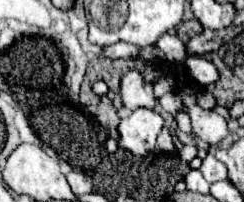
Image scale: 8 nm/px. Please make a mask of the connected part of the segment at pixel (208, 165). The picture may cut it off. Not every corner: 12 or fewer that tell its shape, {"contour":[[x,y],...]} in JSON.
{"contour":[[207,153],[199,171],[209,183],[227,179],[223,167],[213,153]]}

